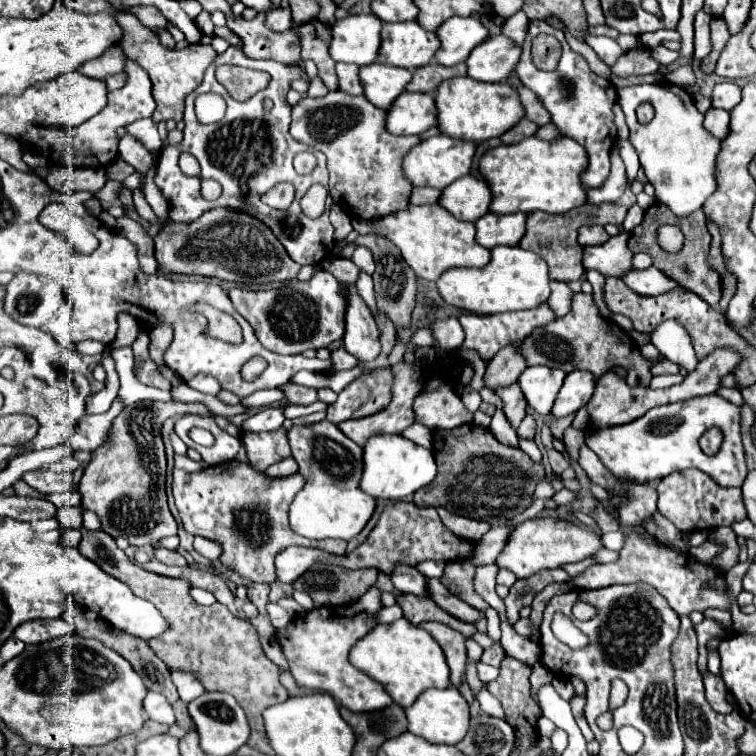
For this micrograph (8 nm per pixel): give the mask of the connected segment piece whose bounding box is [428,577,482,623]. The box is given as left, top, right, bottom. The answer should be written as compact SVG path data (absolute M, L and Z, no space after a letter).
M428 577L428 589L432 591L432 599L438 603L438 607L442 607L444 611L448 611L450 615L462 619L462 621L468 621L468 623L476 623L480 621L482 613L476 611L474 607L470 607L468 603L460 601L456 595L452 595L444 583L440 583L440 579L432 579Z

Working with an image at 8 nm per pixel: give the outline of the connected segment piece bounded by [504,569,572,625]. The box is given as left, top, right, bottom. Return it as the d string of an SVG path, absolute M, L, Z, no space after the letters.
M550 569L550 571L538 571L538 575L534 577L528 577L528 579L518 579L512 587L510 587L510 593L508 597L504 599L506 603L506 617L508 617L508 623L514 625L518 619L520 619L520 609L524 605L530 605L534 595L540 593L548 583L562 583L562 581L568 581L572 579L568 573L564 573L562 569Z

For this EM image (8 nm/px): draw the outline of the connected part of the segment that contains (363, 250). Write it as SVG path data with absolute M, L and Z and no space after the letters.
M358 245L354 255L352 255L352 261L358 265L358 269L366 271L366 273L374 273L374 259L372 259L372 251L368 251L368 247L364 245Z

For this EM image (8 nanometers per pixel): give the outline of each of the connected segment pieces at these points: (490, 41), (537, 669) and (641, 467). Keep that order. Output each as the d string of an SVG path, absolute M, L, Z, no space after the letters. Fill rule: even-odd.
M504 35L488 37L480 47L472 49L472 55L468 55L468 77L476 81L494 83L500 79L506 79L516 63L520 59L520 45L512 43Z
M541 662L532 666L532 673L530 676L531 696L537 704L539 704L536 693L538 691L538 687L551 683L553 678L553 673Z
M702 395L670 405L660 405L648 411L644 417L634 419L634 423L588 431L586 445L616 477L618 485L626 485L632 481L650 483L662 479L664 475L670 475L672 471L684 471L694 467L708 473L716 483L724 487L740 487L748 473L744 461L744 447L740 441L740 407L718 395ZM714 425L722 429L724 443L716 455L706 455L700 449L698 439L706 429Z

